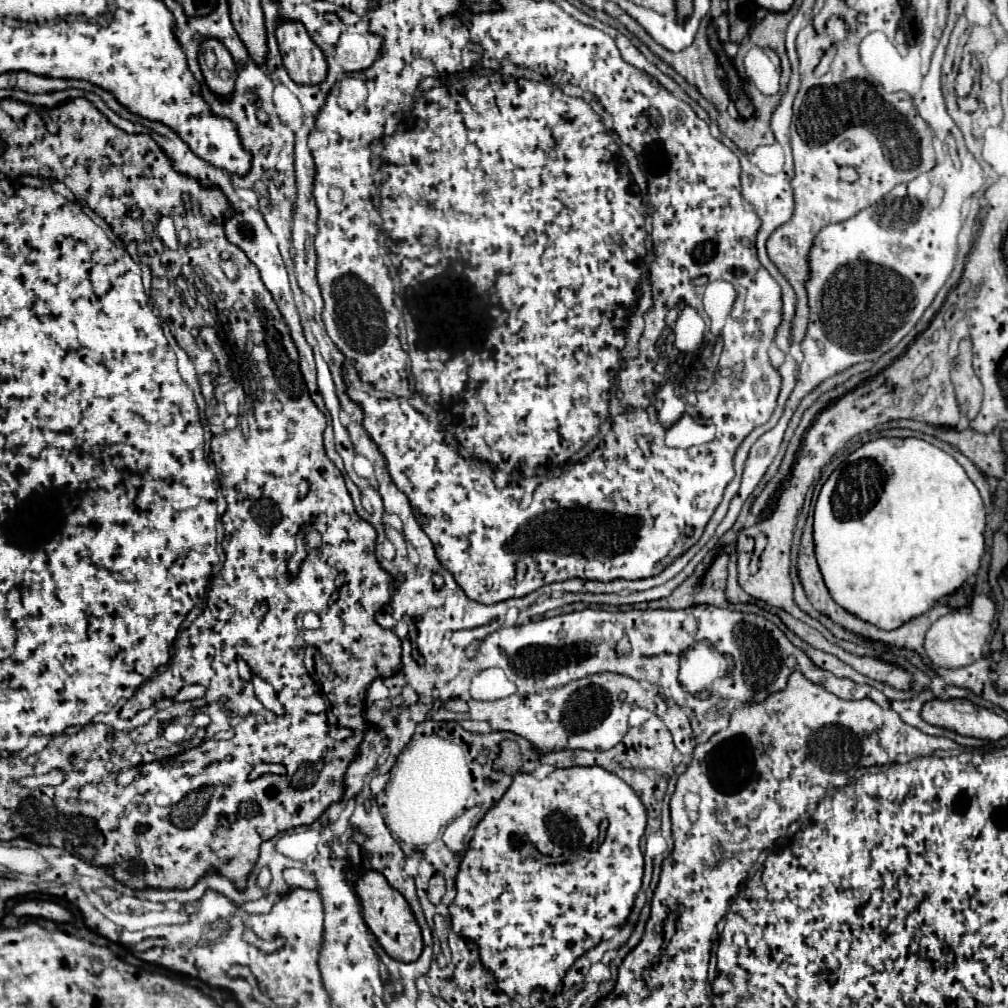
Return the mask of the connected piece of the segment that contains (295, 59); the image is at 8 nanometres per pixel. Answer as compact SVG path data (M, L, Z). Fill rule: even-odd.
M284 22L284 24L280 24L278 30L276 30L276 36L278 36L278 46L280 46L280 52L282 52L284 66L286 66L288 74L290 74L290 78L296 84L320 84L320 82L324 82L324 78L328 74L326 56L312 42L312 38L308 36L306 28L300 22Z

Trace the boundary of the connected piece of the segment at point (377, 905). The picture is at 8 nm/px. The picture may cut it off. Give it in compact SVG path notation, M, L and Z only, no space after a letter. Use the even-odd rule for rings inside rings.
M350 866L346 870L348 876L352 876L348 882L354 888L354 892L360 898L362 904L362 914L364 914L364 922L368 924L370 932L376 936L376 940L380 942L380 946L386 950L388 956L392 956L394 960L400 962L414 962L418 960L418 956L422 954L422 934L420 928L408 908L408 902L404 900L404 896L400 892L396 892L386 878L372 870L372 868L358 868L358 866Z

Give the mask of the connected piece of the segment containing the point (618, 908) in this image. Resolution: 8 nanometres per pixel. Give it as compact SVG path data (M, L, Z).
M572 766L572 768L558 768L552 774L548 774L544 780L536 780L532 774L518 772L506 790L506 794L496 800L496 804L486 812L486 816L480 820L480 824L474 828L474 838L470 840L470 846L460 862L460 870L456 874L456 898L450 904L450 918L452 928L458 936L464 940L470 940L478 946L480 962L486 970L494 976L494 986L502 990L508 996L528 996L534 988L546 988L550 992L556 990L564 974L570 970L570 966L590 948L594 948L600 940L604 930L608 928L620 928L632 910L632 904L636 900L636 894L640 892L642 884L642 870L644 870L644 856L640 852L640 838L646 828L646 808L642 800L634 794L634 790L620 780L616 774L600 768L600 766Z

